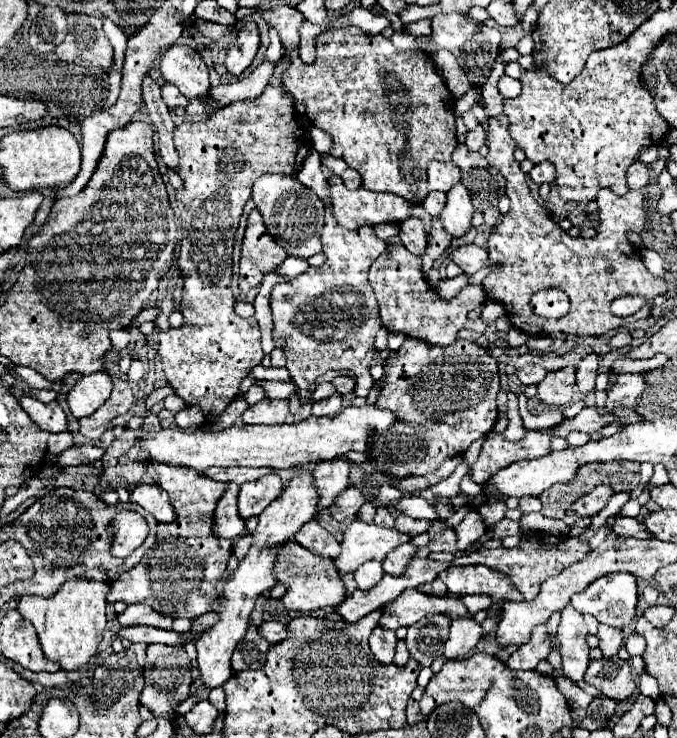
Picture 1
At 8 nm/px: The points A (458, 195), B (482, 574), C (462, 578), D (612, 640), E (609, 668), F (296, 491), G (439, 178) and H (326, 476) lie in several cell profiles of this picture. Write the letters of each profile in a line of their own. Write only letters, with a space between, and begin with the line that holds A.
A
B C
D
E
F
G
H

